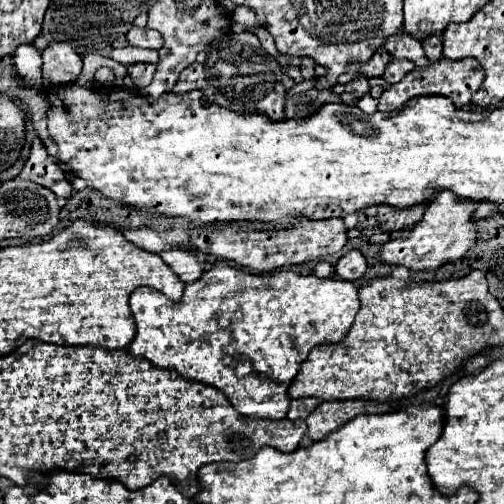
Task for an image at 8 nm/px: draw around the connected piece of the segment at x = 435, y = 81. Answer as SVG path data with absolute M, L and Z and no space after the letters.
M443 57L443 59L439 59L435 63L429 63L425 67L415 67L399 83L389 85L379 97L379 111L383 111L383 113L397 111L397 109L401 109L401 105L405 101L409 101L413 97L419 97L419 95L445 95L445 97L453 99L453 105L457 109L463 109L465 105L471 103L471 97L481 87L481 81L483 81L483 69L473 57L465 57L465 59L459 59L459 61Z

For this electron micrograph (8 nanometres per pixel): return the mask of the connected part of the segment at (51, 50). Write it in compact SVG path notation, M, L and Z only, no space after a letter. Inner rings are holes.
M51 43L43 51L43 85L75 81L81 73L81 57L67 43Z

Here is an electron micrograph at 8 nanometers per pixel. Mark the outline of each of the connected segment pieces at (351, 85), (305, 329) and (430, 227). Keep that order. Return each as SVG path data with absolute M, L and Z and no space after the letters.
M357 77L357 79L349 81L349 83L345 83L345 91L347 91L347 93L353 93L353 95L359 99L361 95L365 95L365 93L369 91L367 77Z
M225 261L213 265L197 281L187 283L179 303L167 299L161 291L139 287L129 297L131 313L137 325L135 339L127 351L143 357L159 369L173 369L183 379L211 385L225 393L231 405L247 417L255 419L283 419L289 409L287 387L295 379L301 363L309 351L319 343L337 343L349 331L357 311L357 285L339 277L319 279L317 275L299 275L295 271L281 271L275 275L243 273L229 267Z
M449 189L437 191L433 201L429 201L427 211L419 223L413 225L413 229L407 229L403 239L393 239L385 243L381 251L381 259L391 265L405 265L407 269L419 271L419 269L437 269L445 261L459 259L477 243L477 221L473 219L473 213L477 209L477 201L471 199L459 199Z

